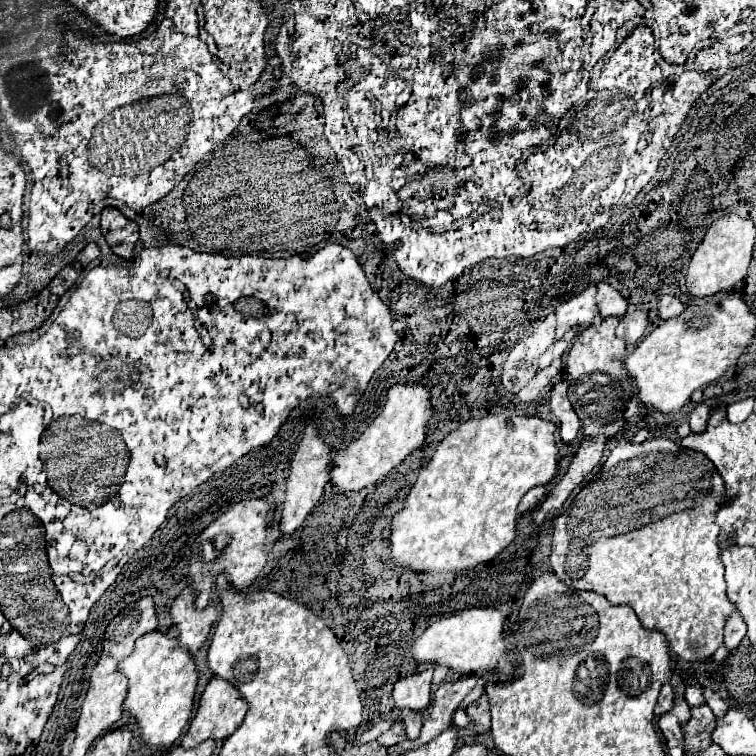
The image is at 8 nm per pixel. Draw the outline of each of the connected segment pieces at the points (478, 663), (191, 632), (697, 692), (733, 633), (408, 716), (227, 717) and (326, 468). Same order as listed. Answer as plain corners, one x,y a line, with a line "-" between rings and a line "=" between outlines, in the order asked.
471,608
431,624
413,644
417,662
449,666
461,674
473,674
481,668
497,668
505,656
505,618
495,608
=
187,586
171,606
171,618
177,626
177,640
183,648
197,652
205,642
211,626
217,622
217,608
209,604
203,610
195,608
195,588
=
687,686
685,690
685,700
689,706
701,706
705,704
705,698
703,698
703,690
699,686
=
733,610
733,614
729,614
725,618
725,646
731,650
737,648
741,644
741,640
745,638
745,630
747,630
747,626
745,626
743,618
739,616
737,610
=
405,712
403,726
405,726
407,738
415,740
419,736
419,732
421,732
421,726
423,726
423,714
421,712
=
213,678
209,682
209,686
205,688
201,700
199,700
199,708
197,708
197,716
191,720
187,734
181,740
183,748
193,748
197,744
201,744
203,740
217,740
223,742
225,738
229,738
243,722
247,714
247,702
243,700
243,696
239,696
239,690
235,690
235,686
231,686
231,682
223,680
223,678
=
311,420
307,423
303,440
301,440
301,444
299,444
299,448
291,460
291,472
289,472
289,480
287,480
287,500
285,500
285,506
281,512
281,522
279,522
279,530
283,534
295,532
303,524
307,514
315,508
319,498
323,496
323,490
329,484
331,466
333,466
331,454
333,454
333,448
323,442
323,438
319,436
316,423

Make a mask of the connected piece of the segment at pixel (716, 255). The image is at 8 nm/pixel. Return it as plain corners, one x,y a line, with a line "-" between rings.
727,214
719,220
715,220
699,244
697,252
691,258
689,270
687,270
687,288
689,294
705,298
713,296
723,290
731,290
737,286
745,276
751,262
751,252
755,244
755,226
749,218
741,218
737,214

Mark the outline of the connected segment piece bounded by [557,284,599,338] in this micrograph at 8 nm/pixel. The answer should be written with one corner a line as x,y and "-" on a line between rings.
591,284
579,296
557,306
557,338
561,338
573,326
589,326
597,320
599,308
595,302
597,288

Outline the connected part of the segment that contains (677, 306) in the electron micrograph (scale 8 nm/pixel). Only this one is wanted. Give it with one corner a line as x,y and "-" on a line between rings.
663,296
661,302
659,302
659,316
661,316
663,320
675,318
675,316
679,316
683,310
685,310
685,306
683,306
681,300
675,298
675,296

